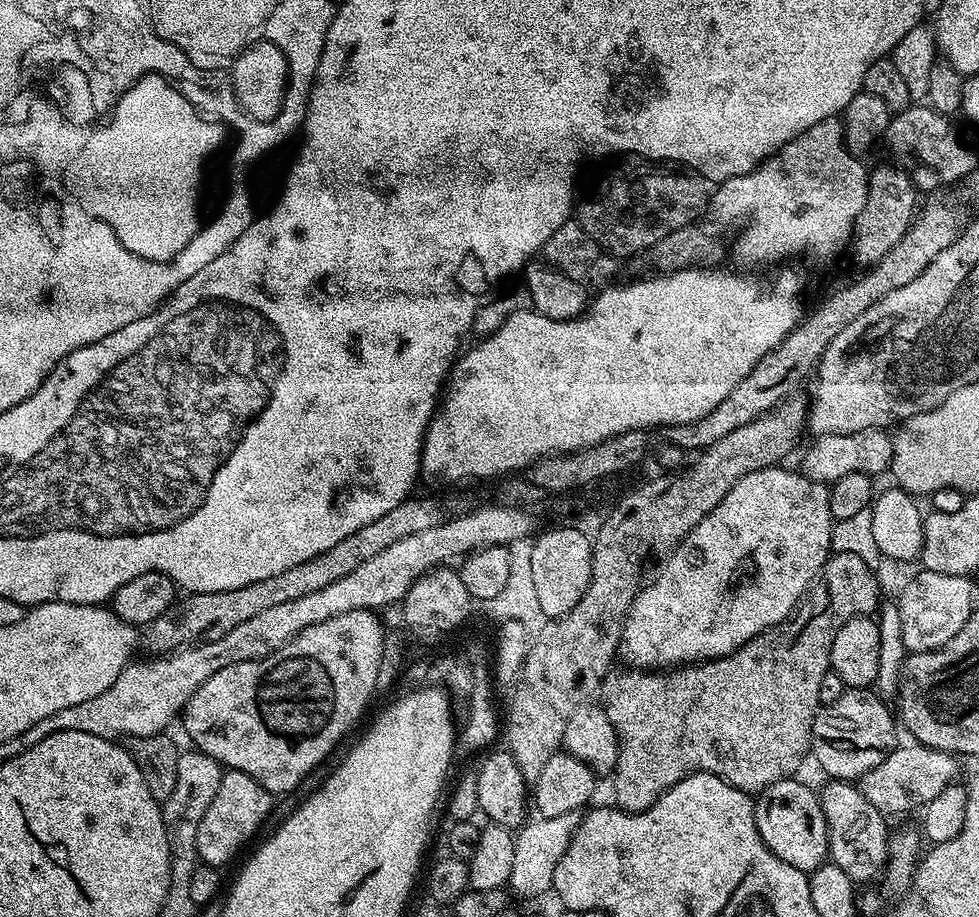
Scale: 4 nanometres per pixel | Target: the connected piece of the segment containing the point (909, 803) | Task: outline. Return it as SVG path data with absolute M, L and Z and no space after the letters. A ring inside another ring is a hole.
M908 742L908 745L897 746L874 770L861 776L858 787L866 802L874 810L883 812L885 817L893 818L899 812L908 812L911 808L923 809L934 802L942 790L957 783L961 761L951 752L940 752L937 748L927 748L925 744Z

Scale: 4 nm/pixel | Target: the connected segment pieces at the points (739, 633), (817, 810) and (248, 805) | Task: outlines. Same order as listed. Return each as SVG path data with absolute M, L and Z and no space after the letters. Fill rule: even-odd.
M784 466L763 468L754 474L746 474L741 478L729 490L726 498L722 498L722 502L718 502L718 506L714 506L714 510L710 510L710 514L706 514L706 518L702 518L702 522L698 522L698 526L694 526L694 530L690 530L690 534L686 539L663 561L663 564L665 563L664 569L652 581L649 579L641 587L640 593L634 598L620 639L619 655L622 660L624 656L625 662L628 663L625 665L636 670L668 670L673 666L699 664L706 660L716 660L720 656L728 656L730 653L736 652L758 634L762 634L768 628L789 619L792 613L795 612L796 605L803 600L805 592L812 587L814 581L819 577L832 552L832 525L834 521L830 514L828 490L829 485L827 483L811 480L800 470L787 472Z
M794 779L779 780L759 793L754 803L758 834L782 862L810 874L829 859L828 827L817 789L807 788Z
M225 771L218 786L218 794L214 794L214 802L202 814L202 822L198 822L197 857L213 868L223 869L240 852L240 847L259 830L264 819L272 812L273 793L266 791L250 774Z

